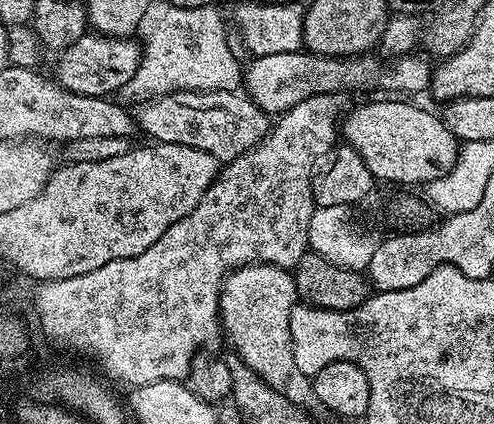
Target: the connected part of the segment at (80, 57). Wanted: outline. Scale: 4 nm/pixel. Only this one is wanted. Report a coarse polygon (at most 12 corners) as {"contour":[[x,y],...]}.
{"contour":[[86,33],[59,52],[61,87],[112,97],[132,80],[142,47]]}

